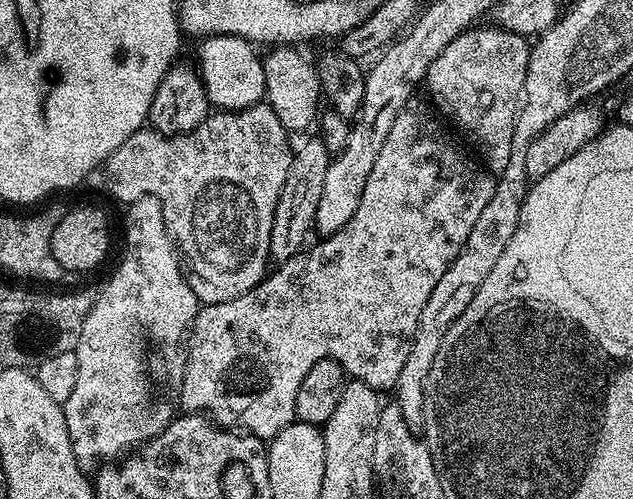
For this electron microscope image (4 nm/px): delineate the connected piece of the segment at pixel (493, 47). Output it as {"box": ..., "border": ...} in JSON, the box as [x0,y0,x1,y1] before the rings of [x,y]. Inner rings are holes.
{"box":[424,25,531,177],"border":[[[474,25],[470,30],[460,32],[447,45],[440,57],[432,61],[424,87],[430,90],[429,102],[457,128],[461,138],[476,152],[482,166],[497,177],[508,169],[508,161],[512,161],[512,133],[518,116],[518,103],[522,100],[524,77],[528,73],[531,44],[525,35],[517,35],[497,25],[482,26]]]}

